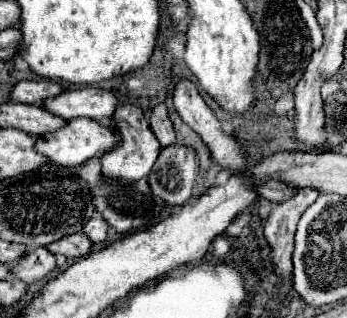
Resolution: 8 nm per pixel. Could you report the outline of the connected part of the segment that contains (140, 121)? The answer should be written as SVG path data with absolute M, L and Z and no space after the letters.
M125 103L125 105L117 107L117 111L113 115L113 121L115 121L115 129L121 135L121 143L119 143L119 147L115 147L113 151L109 151L101 157L103 177L123 179L123 181L139 181L139 179L147 177L151 173L151 167L153 167L159 151L161 151L161 145L159 145L157 137L153 135L143 111L137 105Z

